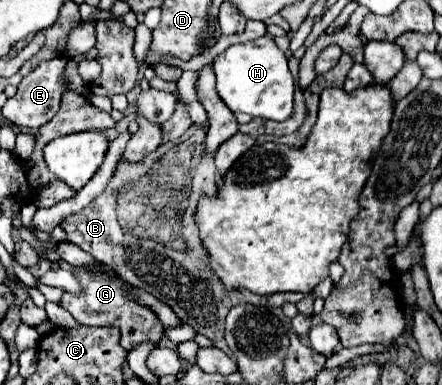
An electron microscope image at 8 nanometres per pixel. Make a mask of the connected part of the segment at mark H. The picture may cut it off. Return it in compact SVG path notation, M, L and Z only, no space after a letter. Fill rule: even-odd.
M270 35L250 43L228 47L212 63L216 73L216 89L222 101L236 113L248 113L270 121L284 121L294 111L294 79L288 69L286 55L278 49Z

